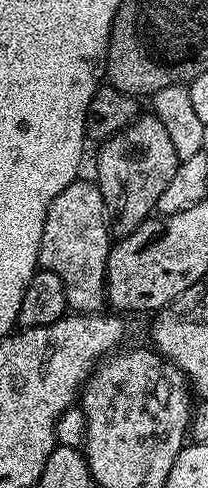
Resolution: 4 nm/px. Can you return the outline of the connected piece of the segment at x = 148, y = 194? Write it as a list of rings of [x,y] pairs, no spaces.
[[[138,116],[116,135],[100,146],[97,153],[95,184],[101,188],[103,203],[107,206],[107,220],[114,238],[125,237],[149,220],[157,208],[159,195],[175,176],[179,164],[176,149],[167,128],[154,116]]]

